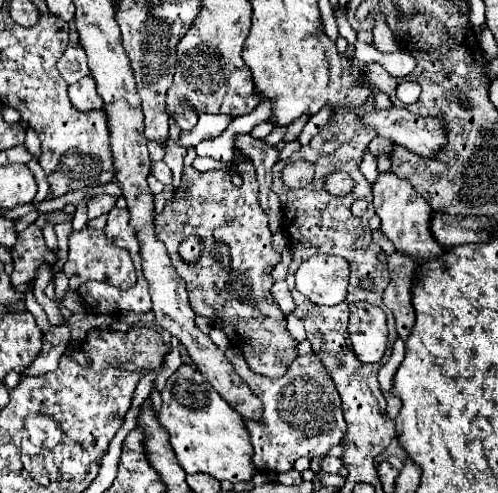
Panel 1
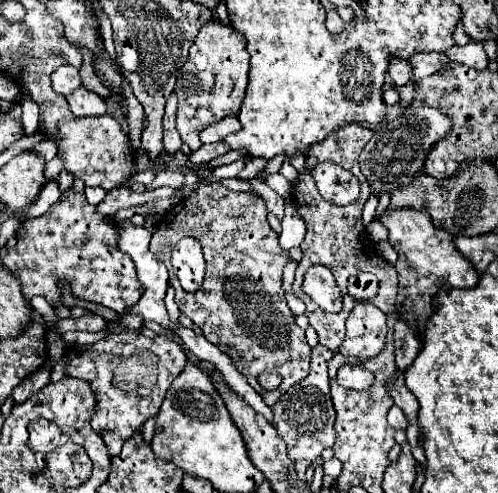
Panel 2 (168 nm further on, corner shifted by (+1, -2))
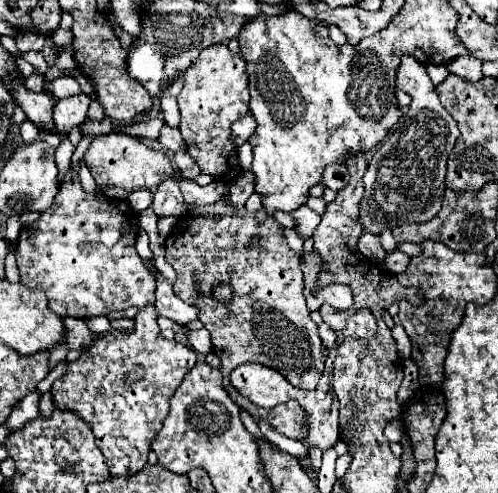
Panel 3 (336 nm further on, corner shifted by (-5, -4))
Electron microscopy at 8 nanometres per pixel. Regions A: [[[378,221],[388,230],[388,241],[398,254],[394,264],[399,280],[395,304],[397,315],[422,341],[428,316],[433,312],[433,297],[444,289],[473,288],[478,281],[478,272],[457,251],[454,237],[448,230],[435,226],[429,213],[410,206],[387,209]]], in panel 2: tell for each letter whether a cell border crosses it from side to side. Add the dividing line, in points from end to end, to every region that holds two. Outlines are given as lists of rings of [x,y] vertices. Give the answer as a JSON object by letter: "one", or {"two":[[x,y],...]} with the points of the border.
{"A":"one"}

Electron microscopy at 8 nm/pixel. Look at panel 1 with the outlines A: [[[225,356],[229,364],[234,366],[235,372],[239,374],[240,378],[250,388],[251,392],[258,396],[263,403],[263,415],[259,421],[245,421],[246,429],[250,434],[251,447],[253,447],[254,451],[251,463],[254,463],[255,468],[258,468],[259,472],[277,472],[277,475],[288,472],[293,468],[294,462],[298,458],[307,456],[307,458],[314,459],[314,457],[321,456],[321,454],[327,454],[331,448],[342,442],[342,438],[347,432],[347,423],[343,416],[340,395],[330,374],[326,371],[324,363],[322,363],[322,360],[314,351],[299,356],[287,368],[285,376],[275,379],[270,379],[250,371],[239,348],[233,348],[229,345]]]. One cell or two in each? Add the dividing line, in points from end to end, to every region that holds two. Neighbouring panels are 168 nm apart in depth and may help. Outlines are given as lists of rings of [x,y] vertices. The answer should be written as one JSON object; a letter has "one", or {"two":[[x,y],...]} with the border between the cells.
{"A":"one"}

